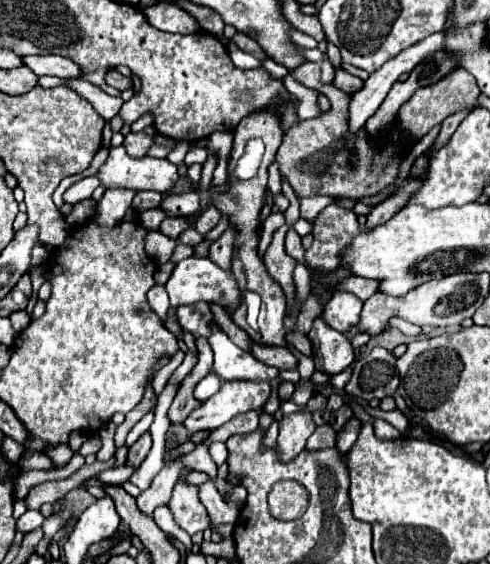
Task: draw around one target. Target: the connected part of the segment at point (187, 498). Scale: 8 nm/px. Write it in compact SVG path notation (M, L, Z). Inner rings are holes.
M176 484L168 508L172 510L178 526L186 530L190 536L196 532L204 532L210 526L208 512L196 496L196 486Z

